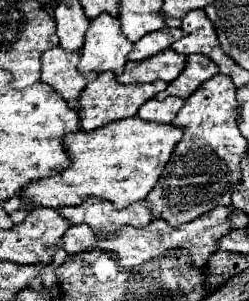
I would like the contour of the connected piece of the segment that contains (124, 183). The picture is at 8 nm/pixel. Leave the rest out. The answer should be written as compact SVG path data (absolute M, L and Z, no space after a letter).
M138 116L110 122L92 132L72 132L64 138L64 146L72 156L72 166L56 176L32 182L22 190L24 202L44 208L78 206L86 196L110 200L116 208L128 208L148 196L158 182L166 162L170 160L176 144L182 140L184 128L174 124L144 122Z

